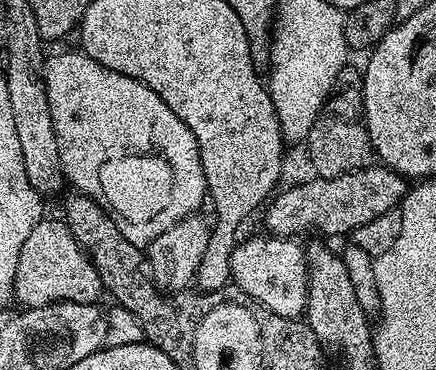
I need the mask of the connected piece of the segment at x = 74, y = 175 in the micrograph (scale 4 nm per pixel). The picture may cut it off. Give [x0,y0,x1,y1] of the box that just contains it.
[46,51,208,247]

